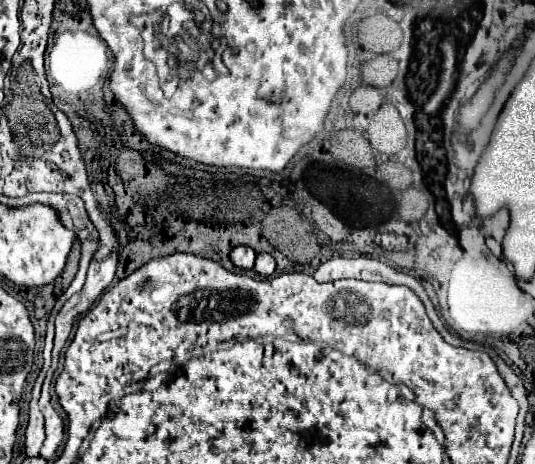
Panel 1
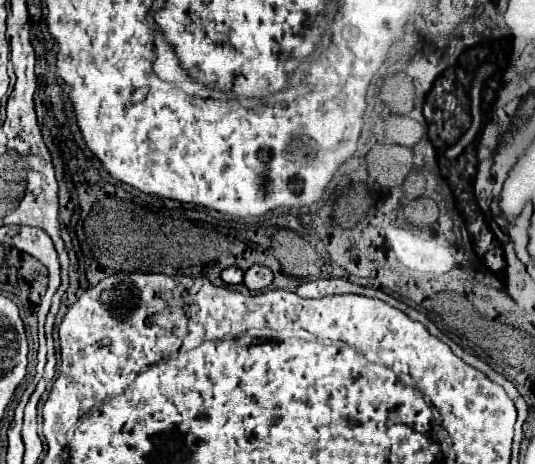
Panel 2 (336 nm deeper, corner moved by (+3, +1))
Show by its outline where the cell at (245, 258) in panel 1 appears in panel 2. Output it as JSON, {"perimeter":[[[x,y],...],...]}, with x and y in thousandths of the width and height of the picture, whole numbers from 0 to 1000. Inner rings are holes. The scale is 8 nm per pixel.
{"perimeter":[[[422,578],[422,582],[415,586],[415,603],[419,603],[422,612],[449,612],[452,599],[456,599],[456,586],[452,586],[449,578]]]}

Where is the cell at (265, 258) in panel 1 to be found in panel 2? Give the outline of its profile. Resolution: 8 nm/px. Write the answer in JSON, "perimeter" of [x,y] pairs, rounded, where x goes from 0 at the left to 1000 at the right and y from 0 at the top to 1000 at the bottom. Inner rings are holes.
{"perimeter":[[[471,573],[467,582],[460,582],[456,591],[456,616],[471,629],[482,629],[482,625],[493,625],[508,612],[508,582],[497,578],[497,573]]]}

